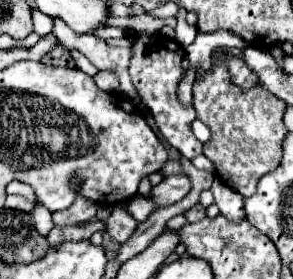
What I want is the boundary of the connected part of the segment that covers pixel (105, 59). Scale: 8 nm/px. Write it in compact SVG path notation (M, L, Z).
M52 17L52 33L58 37L64 49L76 49L84 53L100 71L106 69L116 73L120 81L130 79L126 47L108 47L102 39L96 39L94 35L78 35L60 17Z

